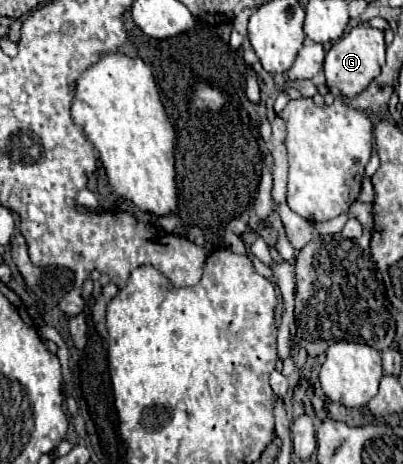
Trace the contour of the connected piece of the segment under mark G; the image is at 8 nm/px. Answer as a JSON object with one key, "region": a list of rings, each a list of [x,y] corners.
{"region":[[[368,24],[354,26],[346,36],[342,36],[338,42],[334,42],[326,54],[324,76],[326,76],[328,88],[336,88],[342,96],[356,96],[380,74],[380,66],[384,62],[384,52],[386,52],[386,44],[384,44],[382,30],[372,28]]]}

